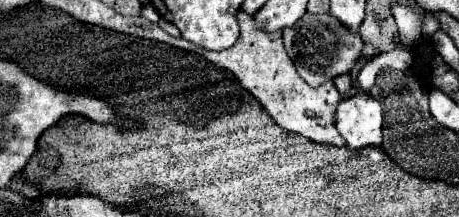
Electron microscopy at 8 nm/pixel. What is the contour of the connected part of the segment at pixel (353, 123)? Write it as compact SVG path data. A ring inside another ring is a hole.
M355 94L341 100L337 108L337 130L353 150L365 146L381 146L383 110L379 102L367 94Z

